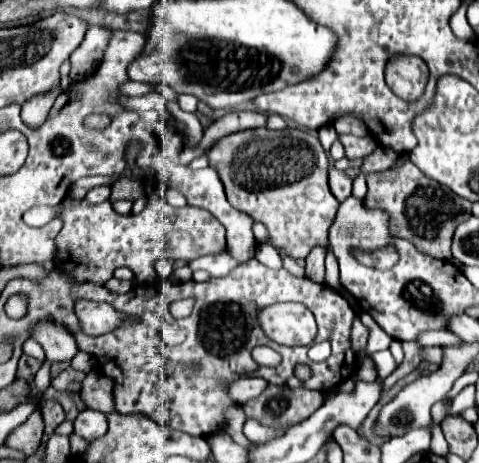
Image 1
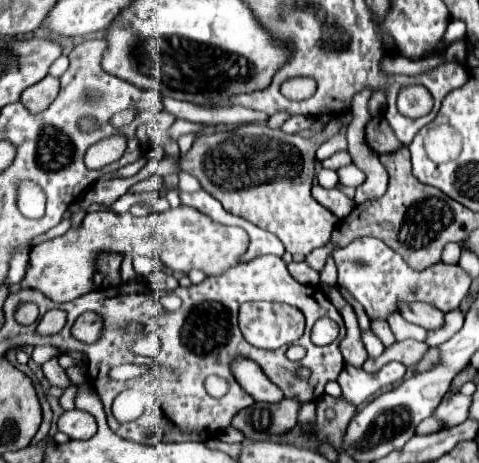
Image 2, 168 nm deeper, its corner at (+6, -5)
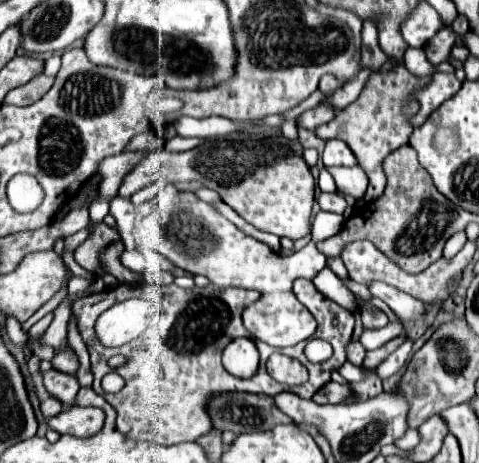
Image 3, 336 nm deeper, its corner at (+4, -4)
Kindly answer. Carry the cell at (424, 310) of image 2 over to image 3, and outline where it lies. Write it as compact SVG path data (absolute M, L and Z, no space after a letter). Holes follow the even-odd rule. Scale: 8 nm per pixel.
M370 281L368 283L368 291L372 293L372 297L382 299L400 321L410 321L416 319L424 313L424 303L414 299L412 295L404 293L404 291L396 291L396 287L390 287L382 281Z

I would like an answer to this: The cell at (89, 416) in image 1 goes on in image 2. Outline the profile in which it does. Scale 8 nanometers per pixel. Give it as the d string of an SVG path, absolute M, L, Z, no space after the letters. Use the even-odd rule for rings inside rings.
M68 410L58 420L58 430L74 440L88 440L96 434L96 420L84 410Z

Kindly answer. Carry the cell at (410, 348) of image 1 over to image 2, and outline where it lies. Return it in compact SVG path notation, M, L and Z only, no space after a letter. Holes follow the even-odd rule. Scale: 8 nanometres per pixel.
M374 320L374 322L372 322L372 330L374 330L374 333L385 347L392 345L396 341L390 326L384 324L384 322L376 322L376 320Z

